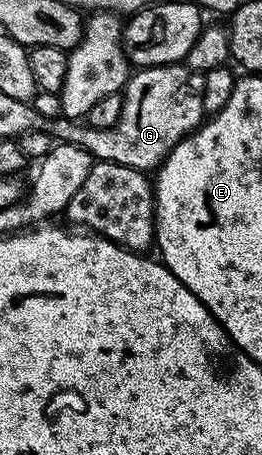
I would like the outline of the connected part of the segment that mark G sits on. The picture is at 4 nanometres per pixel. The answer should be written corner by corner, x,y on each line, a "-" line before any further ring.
184,64
171,66
156,66
146,69
135,69
126,83
122,94
122,115
112,128
92,128
69,118
59,117
53,123
52,133
59,143
67,142
73,146
84,148
99,162
115,162
128,168
136,168
143,172
157,171
162,162
176,148
176,144
187,134
193,134
204,121
204,78
195,70
190,70

